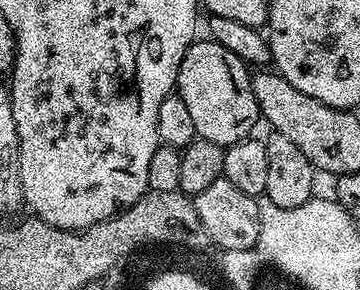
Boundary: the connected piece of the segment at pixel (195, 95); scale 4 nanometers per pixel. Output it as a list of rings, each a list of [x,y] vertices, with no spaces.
[[[213,38],[202,39],[192,43],[185,57],[181,57],[181,69],[177,73],[175,86],[193,117],[196,136],[226,149],[248,138],[254,132],[251,130],[255,122],[260,122],[259,106],[251,88],[252,72],[246,62],[226,51]]]

